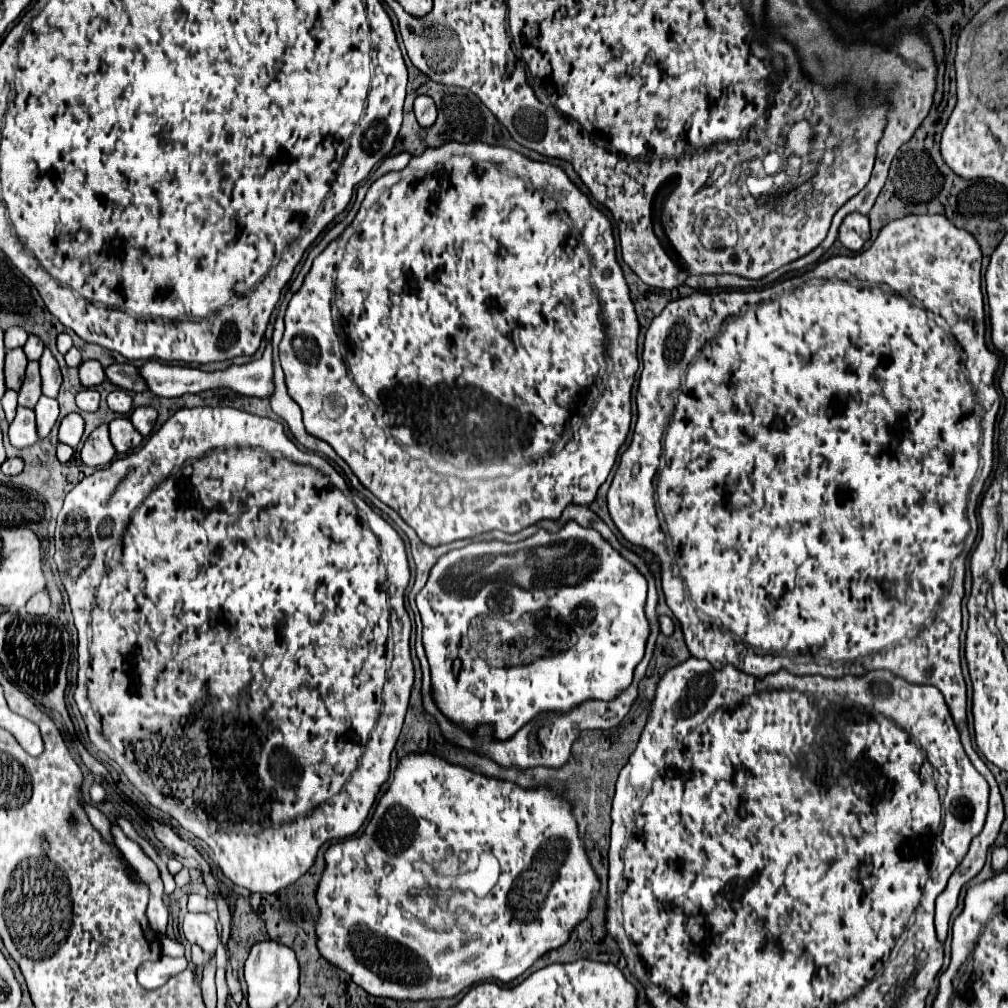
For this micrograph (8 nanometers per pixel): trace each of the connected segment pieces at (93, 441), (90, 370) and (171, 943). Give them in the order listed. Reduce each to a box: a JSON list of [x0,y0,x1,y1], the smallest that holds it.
[[80,425,116,467],[78,361,106,387],[162,937,184,957]]

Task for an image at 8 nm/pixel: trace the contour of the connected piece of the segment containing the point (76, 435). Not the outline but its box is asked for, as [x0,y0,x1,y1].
[60,413,84,449]

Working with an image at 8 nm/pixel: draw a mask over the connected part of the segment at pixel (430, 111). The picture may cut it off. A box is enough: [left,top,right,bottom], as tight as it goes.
[414,95,436,127]

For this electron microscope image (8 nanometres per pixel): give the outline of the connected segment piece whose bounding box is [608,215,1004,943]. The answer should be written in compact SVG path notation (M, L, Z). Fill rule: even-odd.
M908 215L908 217L904 217L904 219L898 219L898 221L892 221L892 223L884 225L884 227L882 227L882 231L880 231L880 235L876 237L876 241L868 247L868 251L862 251L862 253L858 253L856 257L830 257L826 259L826 261L816 265L812 271L789 278L785 280L785 283L780 283L780 285L774 285L774 287L768 287L768 289L762 289L762 291L720 291L720 293L694 291L694 293L692 293L692 295L688 295L688 297L680 297L680 299L676 299L676 301L670 301L670 303L664 307L664 311L652 319L652 323L650 323L650 327L648 327L648 331L646 331L644 353L642 353L644 369L642 369L640 385L638 385L638 393L636 393L636 403L638 403L638 421L636 421L636 427L634 427L632 443L630 443L630 447L622 453L622 459L620 459L618 471L616 471L614 481L612 481L612 485L610 485L610 491L608 491L608 509L610 509L610 517L612 517L614 525L618 527L618 531L622 533L622 537L624 537L628 543L636 545L636 547L642 547L642 549L652 551L652 553L660 559L660 577L662 577L662 591L664 591L666 603L668 603L668 607L672 609L674 617L680 621L680 627L682 627L682 633L684 633L686 647L688 647L688 651L690 651L696 659L706 659L706 661L710 661L710 665L712 665L714 669L722 669L722 667L726 667L726 665L734 665L738 671L742 671L742 673L746 673L746 675L754 675L754 677L766 677L766 675L770 675L770 673L778 673L780 669L786 669L786 671L790 671L790 673L794 673L794 675L816 675L816 673L820 673L820 675L836 677L836 671L840 671L843 676L850 674L853 662L848 661L848 659L860 659L860 657L862 657L862 659L866 659L866 657L868 657L868 659L872 661L872 667L870 667L870 669L888 669L892 675L902 677L902 679L906 679L906 681L910 681L910 683L916 683L916 685L934 685L934 687L938 687L938 689L940 689L940 693L944 695L946 705L948 705L948 709L950 709L950 713L952 713L952 719L954 719L954 723L956 723L956 727L958 727L958 731L960 731L960 737L962 737L962 745L964 745L966 755L970 757L970 761L972 761L972 765L976 767L976 771L978 771L978 773L988 781L988 785L990 785L990 811L988 811L988 817L986 817L986 825L984 825L982 833L980 833L980 835L976 835L976 837L972 839L970 849L968 849L968 853L966 853L964 861L960 863L960 867L956 867L956 871L952 873L952 879L948 879L948 887L946 887L946 889L936 897L936 915L934 915L934 923L936 923L936 937L940 939L940 943L944 943L944 941L946 941L950 915L952 915L952 911L954 911L954 909L956 909L956 905L958 905L960 889L962 889L962 887L964 887L964 883L968 883L974 875L978 875L978 873L980 873L980 869L984 867L988 847L996 841L998 831L1000 831L1000 825L1002 825L1002 821L1004 821L1004 807L1002 807L1002 797L1000 797L1000 791L998 791L998 783L994 781L994 775L990 773L990 769L986 767L986 763L980 759L980 755L978 755L978 753L972 749L972 745L970 745L970 735L968 735L968 725L966 725L966 683L964 683L962 669L960 669L960 631L962 631L962 613L960 613L960 609L962 609L962 597L965 595L964 582L968 558L968 556L962 553L962 551L964 549L964 541L970 530L976 537L980 528L976 512L981 494L984 491L985 481L990 476L993 467L994 426L996 423L996 415L998 415L998 409L1000 409L1000 395L998 395L998 391L996 391L996 387L994 387L994 375L996 375L996 369L998 369L998 365L1000 365L1000 359L998 359L998 355L994 355L994 353L986 347L986 337L984 337L984 333L986 333L986 321L984 321L984 297L982 297L982 289L980 289L980 265L982 265L982 249L980 249L980 245L978 245L978 241L976 241L976 237L972 237L972 233L968 233L968 231L964 231L964 229L958 229L954 223L948 223L948 219L944 219L942 215ZM682 377L686 379L686 381L684 381L684 391L678 395L678 403L676 403L676 409L674 409L674 399L670 397L670 391L672 391L672 389L676 389L676 387L680 385ZM656 423L668 423L668 431L666 431L665 434L663 455L660 463L660 475L657 477L658 482L656 483L656 495L661 515L666 523L666 527L668 527L668 533L670 533L670 537L672 537L672 551L676 553L676 565L678 565L678 569L680 569L680 579L676 579L676 577L672 575L672 561L670 561L670 555L666 553L666 547L664 547L664 533L662 533L662 529L660 529L660 521L658 521L658 517L656 517L656 507L654 507L654 499L652 499L652 479L654 479L654 475L656 475L656 467L658 467L658 461L660 461L660 459L656 459ZM698 611L702 611L710 621L718 623L718 625L722 627L722 631L720 631L720 629L716 629L716 627L708 627L708 625L704 625L704 623L698 619Z

